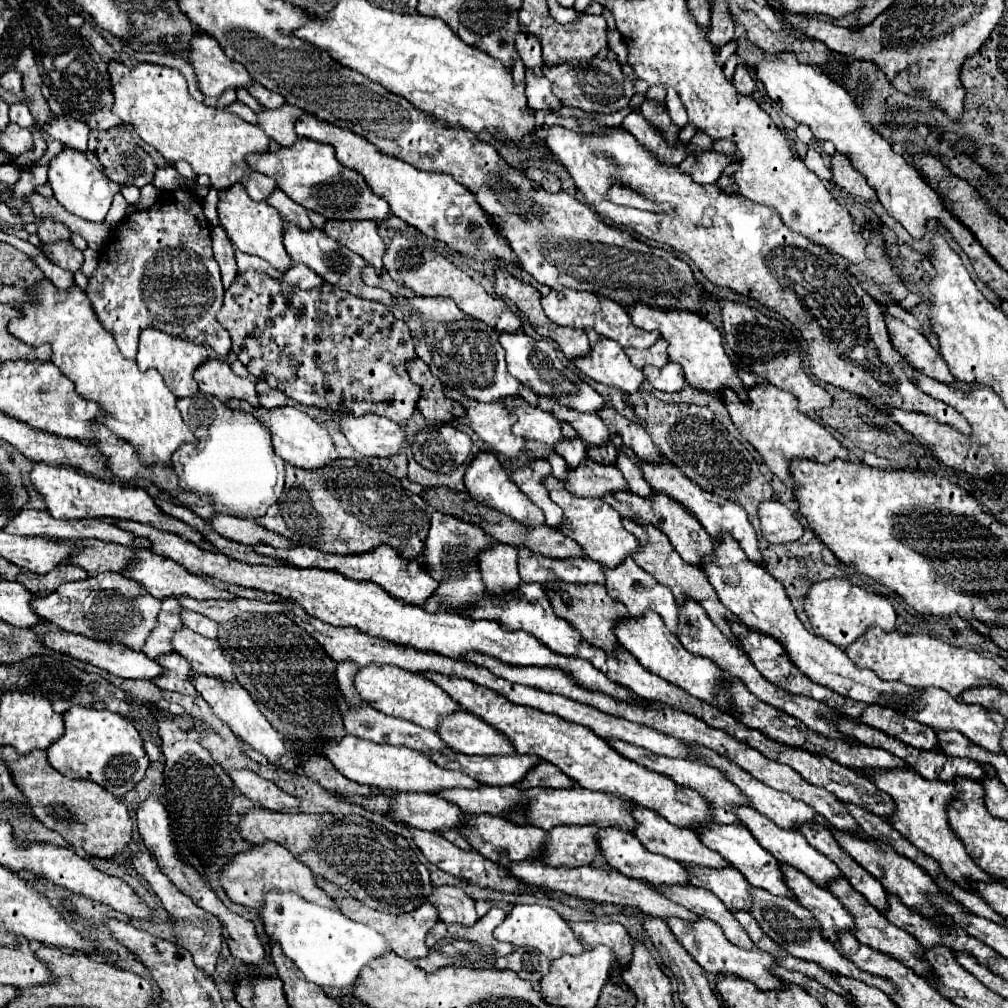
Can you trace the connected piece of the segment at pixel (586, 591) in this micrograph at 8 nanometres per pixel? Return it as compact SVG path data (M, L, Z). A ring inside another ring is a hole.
M564 584L564 588L568 588L568 594L572 596L572 608L568 608L566 604L560 604L560 600L556 600L556 596L552 596L552 592L548 592L556 616L560 616L568 624L572 624L584 636L584 640L590 642L592 646L596 646L608 654L616 652L620 648L620 642L614 634L614 628L630 616L626 606L612 600L606 592L606 588L600 584Z

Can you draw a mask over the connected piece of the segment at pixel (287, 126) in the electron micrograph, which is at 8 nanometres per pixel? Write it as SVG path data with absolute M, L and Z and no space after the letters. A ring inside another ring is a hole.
M284 102L276 110L264 108L262 112L258 112L258 124L280 146L292 146L298 140L298 134L294 130L294 126L306 114L308 112L304 112L302 108L296 108L288 102Z

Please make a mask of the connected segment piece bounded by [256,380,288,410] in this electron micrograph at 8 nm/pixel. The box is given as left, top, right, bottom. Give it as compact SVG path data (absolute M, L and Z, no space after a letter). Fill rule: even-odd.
M256 382L256 390L258 390L258 398L260 398L260 404L266 406L266 408L282 408L286 406L286 400L288 396L284 392L278 392L278 390L272 390L266 382Z

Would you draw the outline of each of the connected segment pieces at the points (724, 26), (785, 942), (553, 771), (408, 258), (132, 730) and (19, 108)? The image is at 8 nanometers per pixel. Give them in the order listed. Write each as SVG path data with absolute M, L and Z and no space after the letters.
M714 4L712 6L712 24L710 24L708 40L712 40L712 46L722 48L732 38L734 38L732 20L728 20L728 16L724 16L724 8L720 8L720 4Z
M752 888L754 894L754 906L752 906L752 916L758 920L760 928L774 940L778 942L788 954L802 958L802 960L810 960L816 962L818 966L822 966L826 972L834 972L838 976L848 976L848 978L856 978L868 986L876 986L882 992L894 996L896 994L896 984L892 984L892 980L886 980L882 976L870 974L866 970L860 970L856 964L852 964L850 960L846 960L844 956L840 956L840 952L836 952L836 948L832 948L832 944L828 944L828 940L824 940L824 936L820 934L820 922L812 916L812 912L808 912L806 908L802 908L798 902L788 900L788 898L780 898L780 896L772 896L770 892Z
M542 762L540 768L534 768L532 772L528 772L528 776L524 780L520 780L520 784L516 784L518 788L534 788L534 786L550 786L550 788L574 788L578 786L572 778L568 778L564 772L560 772L560 768L556 768L550 762Z
M394 236L388 244L388 252L384 254L384 266L388 270L388 274L400 284L406 286L410 290L416 292L416 296L426 296L426 298L434 298L434 296L442 296L442 298L450 298L456 302L456 306L486 322L488 326L496 328L498 332L510 332L516 334L522 330L522 322L520 318L504 304L502 298L492 298L478 282L474 282L466 272L462 272L460 268L456 268L452 262L448 262L444 256L428 252L424 248L418 248L414 242L410 242L404 236Z
M70 708L64 712L64 736L50 744L48 762L68 778L92 780L114 796L124 796L142 778L150 764L136 726L106 708Z
M18 102L18 104L10 106L10 122L16 122L24 128L32 128L36 124L36 120L32 118L32 114L30 114L30 110L24 102Z

